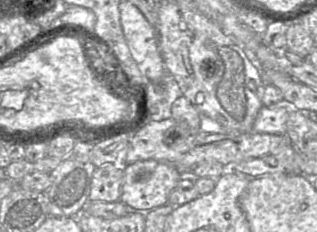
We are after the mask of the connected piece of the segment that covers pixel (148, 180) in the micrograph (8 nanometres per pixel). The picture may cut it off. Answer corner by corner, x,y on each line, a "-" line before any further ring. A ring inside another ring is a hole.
154,159
124,164
120,201
130,210
147,213
168,203
169,195
181,177
182,174
175,165

